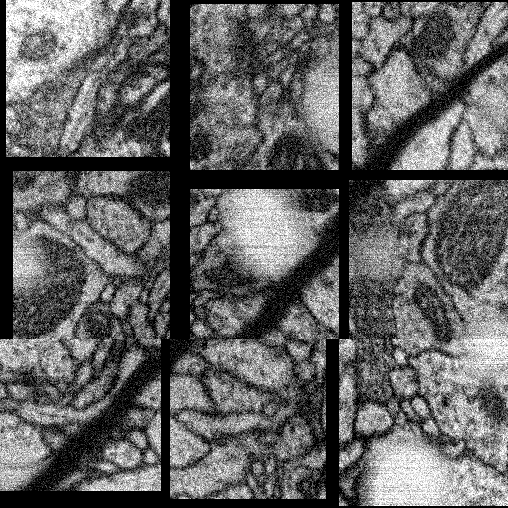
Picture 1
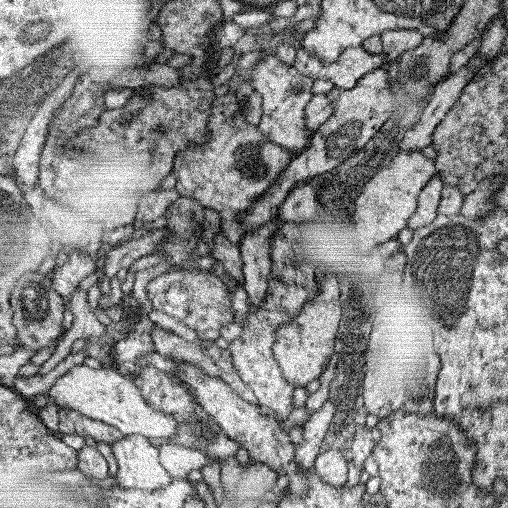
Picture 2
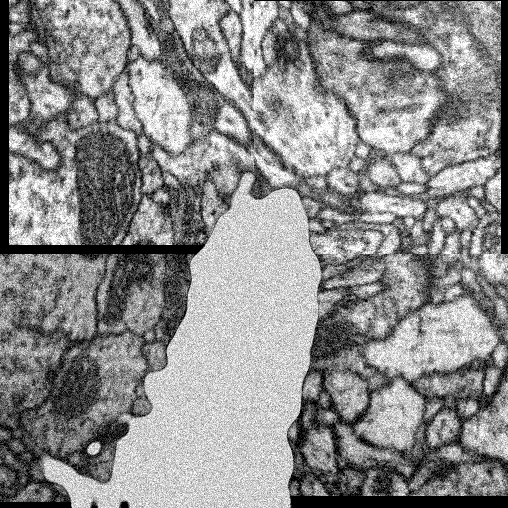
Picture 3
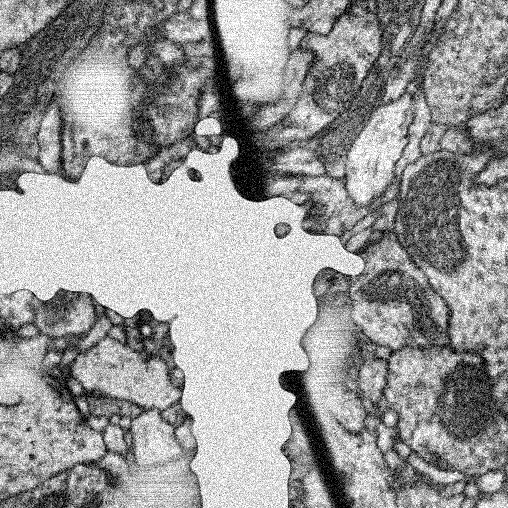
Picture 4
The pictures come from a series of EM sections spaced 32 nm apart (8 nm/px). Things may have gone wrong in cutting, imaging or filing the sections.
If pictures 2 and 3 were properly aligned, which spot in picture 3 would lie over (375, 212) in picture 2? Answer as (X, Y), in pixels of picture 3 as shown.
(168, 115)

